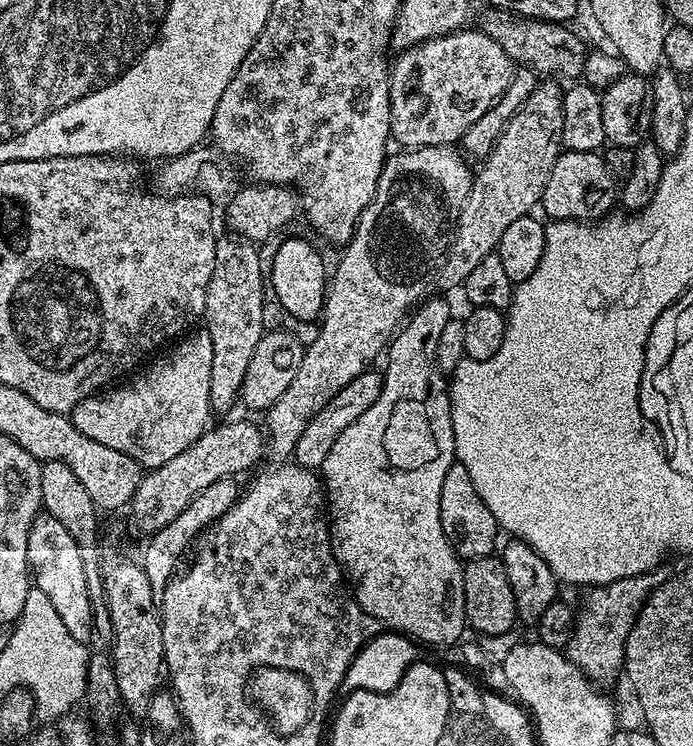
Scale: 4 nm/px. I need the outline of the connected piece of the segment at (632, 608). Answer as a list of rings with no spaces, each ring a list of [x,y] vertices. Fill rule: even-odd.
[[[659,564],[641,575],[616,579],[612,583],[595,585],[587,592],[575,615],[574,627],[564,653],[573,665],[589,681],[608,682],[623,669],[625,638],[629,636],[637,615],[649,598],[649,594],[664,585],[674,574],[666,564]]]

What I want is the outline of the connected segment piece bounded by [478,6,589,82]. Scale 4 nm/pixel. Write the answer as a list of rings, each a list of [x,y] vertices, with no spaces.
[[[485,6],[480,12],[479,31],[494,38],[502,50],[511,58],[513,65],[532,68],[540,78],[555,78],[557,81],[576,82],[584,76],[584,63],[589,49],[571,32],[571,27],[560,22],[530,20],[527,16],[517,16],[505,8]]]

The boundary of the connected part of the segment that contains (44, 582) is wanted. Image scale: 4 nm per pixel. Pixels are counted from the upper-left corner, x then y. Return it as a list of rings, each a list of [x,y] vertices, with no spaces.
[[[41,511],[30,526],[28,539],[28,567],[34,588],[39,595],[58,610],[62,626],[70,630],[79,644],[87,645],[92,636],[92,607],[94,601],[88,594],[86,574],[82,571],[82,558],[78,555],[78,542],[70,538],[70,530],[58,522],[50,513]]]

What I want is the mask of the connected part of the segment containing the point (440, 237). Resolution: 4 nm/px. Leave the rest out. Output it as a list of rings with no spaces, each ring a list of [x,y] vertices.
[[[443,144],[433,148],[396,151],[385,160],[374,198],[360,215],[356,232],[343,249],[344,257],[336,264],[336,273],[333,276],[331,273],[322,319],[318,324],[320,337],[305,347],[302,366],[298,366],[294,382],[286,386],[286,394],[282,394],[282,398],[278,398],[278,402],[274,402],[274,406],[267,409],[268,430],[266,426],[263,459],[269,465],[289,463],[293,459],[302,430],[306,430],[306,422],[310,422],[310,418],[314,418],[314,414],[318,414],[318,410],[322,410],[322,406],[326,406],[326,402],[330,402],[330,398],[334,398],[334,394],[338,394],[342,386],[354,382],[364,372],[369,371],[371,364],[368,363],[379,352],[381,355],[387,349],[394,333],[403,325],[409,313],[425,299],[424,291],[428,287],[431,289],[434,284],[433,273],[448,255],[460,211],[472,189],[473,169],[468,169],[469,161],[456,146]]]

